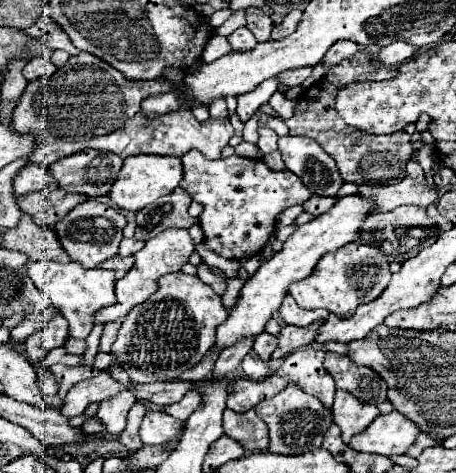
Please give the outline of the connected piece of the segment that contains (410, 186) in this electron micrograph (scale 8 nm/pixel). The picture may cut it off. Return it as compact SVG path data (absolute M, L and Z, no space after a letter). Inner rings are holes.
M409 161L406 165L405 179L397 185L379 185L379 187L369 187L361 185L359 187L361 197L369 197L375 201L377 211L393 211L395 207L401 205L419 205L419 207L429 207L439 201L437 187L427 185L425 173L417 161Z

